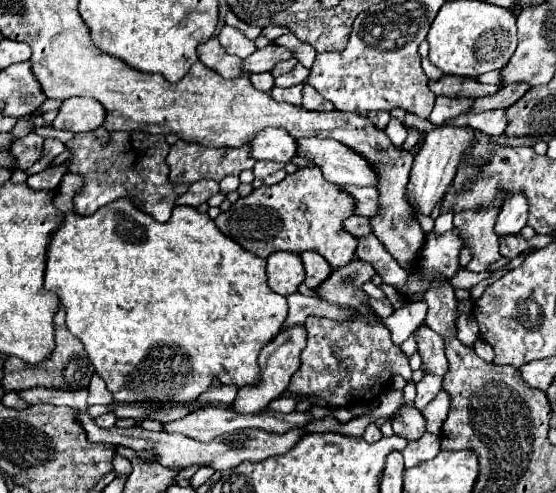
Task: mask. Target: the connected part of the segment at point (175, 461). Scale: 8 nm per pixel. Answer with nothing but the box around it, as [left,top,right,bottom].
[76,409,302,471]

